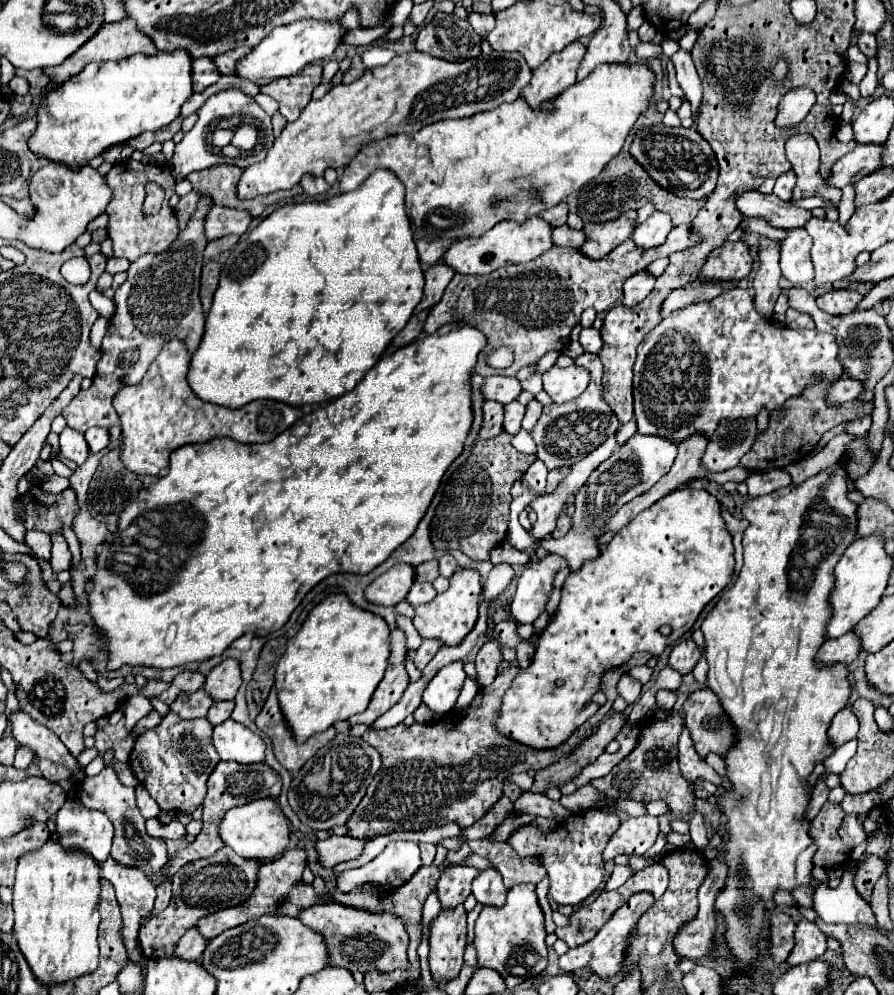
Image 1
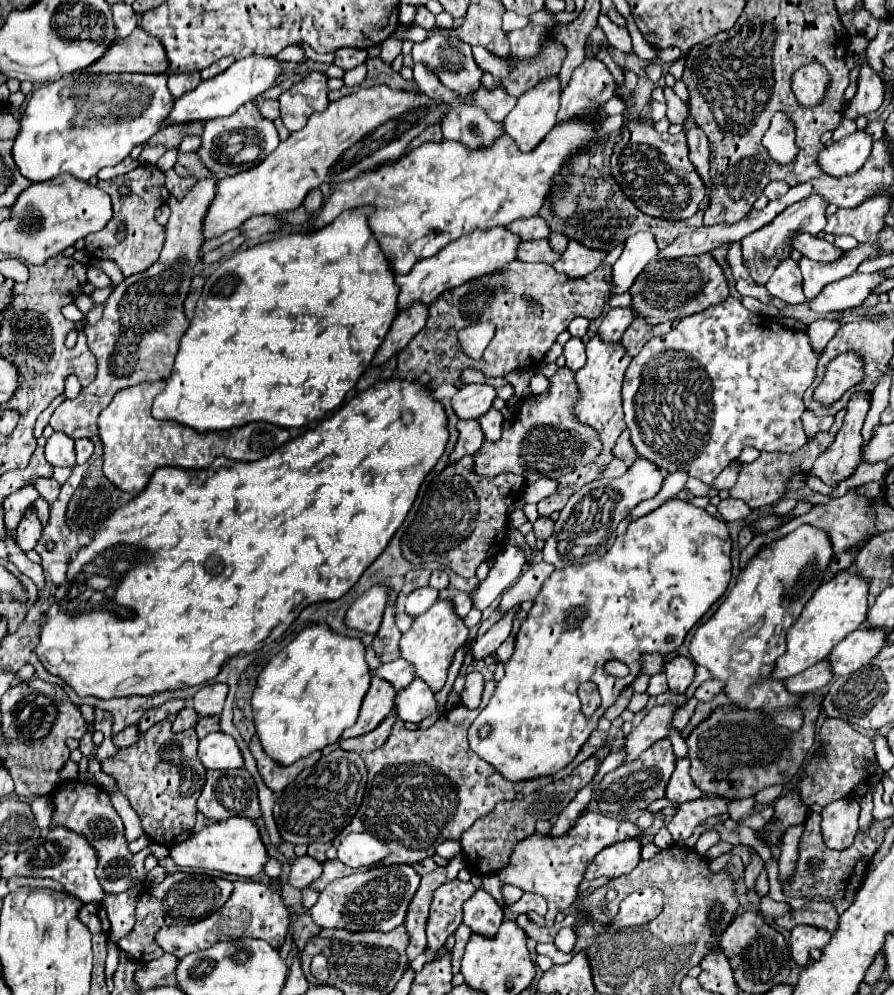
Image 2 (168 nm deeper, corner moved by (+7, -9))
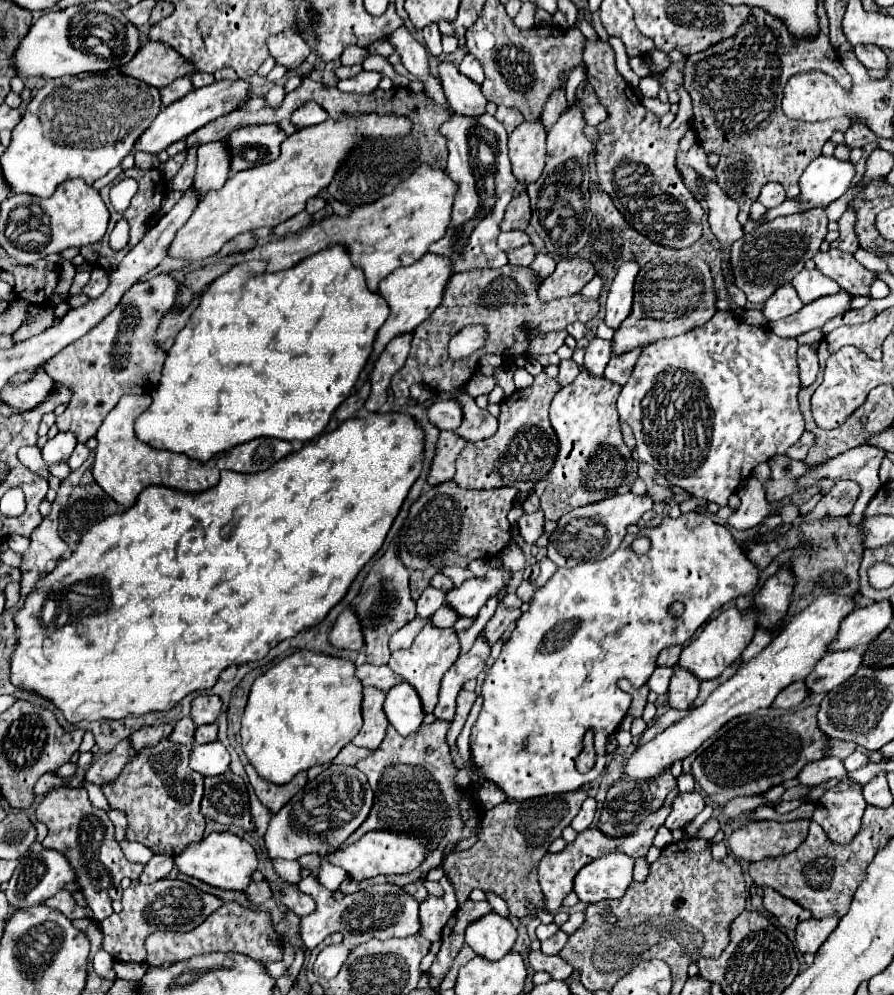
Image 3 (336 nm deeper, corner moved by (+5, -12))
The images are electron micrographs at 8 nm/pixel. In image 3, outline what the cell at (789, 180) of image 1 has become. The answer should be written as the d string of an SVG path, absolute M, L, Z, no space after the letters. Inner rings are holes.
M766 183L762 187L762 193L758 197L758 201L764 205L764 207L778 207L782 201L786 199L786 191L780 183Z

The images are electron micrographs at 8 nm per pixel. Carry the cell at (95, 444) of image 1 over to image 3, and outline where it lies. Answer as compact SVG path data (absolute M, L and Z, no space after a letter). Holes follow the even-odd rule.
M78 443L74 453L72 453L72 457L70 457L70 461L68 461L70 469L78 469L88 459L88 455L90 455L90 449L84 443Z

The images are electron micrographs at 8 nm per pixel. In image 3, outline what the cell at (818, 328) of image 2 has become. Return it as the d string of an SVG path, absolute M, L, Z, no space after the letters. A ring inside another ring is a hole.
M800 345L798 347L798 367L800 367L800 381L802 387L814 383L818 373L818 351L812 345Z

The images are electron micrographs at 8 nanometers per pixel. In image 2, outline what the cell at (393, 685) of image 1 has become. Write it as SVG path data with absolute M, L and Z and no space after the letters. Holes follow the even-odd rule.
M374 676L370 682L370 690L364 696L362 710L360 710L356 724L352 728L344 730L342 738L352 738L352 736L362 736L362 734L372 732L390 714L394 694L396 692L388 682Z

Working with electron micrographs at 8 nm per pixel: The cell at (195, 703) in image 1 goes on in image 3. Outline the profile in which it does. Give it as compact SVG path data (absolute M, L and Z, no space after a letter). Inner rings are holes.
M186 717L186 719L180 719L176 725L174 725L174 731L170 735L172 741L176 743L194 743L194 731L196 731L196 725L192 721L192 717Z

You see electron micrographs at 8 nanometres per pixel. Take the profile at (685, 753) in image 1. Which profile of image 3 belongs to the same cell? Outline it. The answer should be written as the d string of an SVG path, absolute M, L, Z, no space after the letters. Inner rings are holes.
M698 791L690 793L678 793L672 801L672 811L666 817L666 827L672 829L682 829L688 821L692 821L700 811L704 809L704 799Z

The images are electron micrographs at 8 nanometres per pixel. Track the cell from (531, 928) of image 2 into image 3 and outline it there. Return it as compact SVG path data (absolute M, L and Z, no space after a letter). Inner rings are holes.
M560 929L554 937L542 941L542 947L540 947L540 949L542 949L544 953L560 953L562 947L566 945L566 941L568 941L568 933L564 933L564 931Z

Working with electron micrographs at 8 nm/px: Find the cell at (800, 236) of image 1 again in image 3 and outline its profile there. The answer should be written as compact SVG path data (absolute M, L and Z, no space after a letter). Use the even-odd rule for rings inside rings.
M790 283L778 287L778 291L774 291L774 295L764 303L764 317L768 321L778 321L784 319L796 311L800 311L804 307L802 299L798 299L798 293L794 291L794 287Z

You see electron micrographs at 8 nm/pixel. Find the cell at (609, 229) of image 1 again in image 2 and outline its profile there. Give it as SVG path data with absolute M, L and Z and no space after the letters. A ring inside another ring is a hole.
M570 242L566 252L560 256L560 260L554 262L554 268L556 272L574 280L574 278L582 278L594 272L604 258L606 258L606 252L596 252L590 248L586 250L582 248L582 244Z

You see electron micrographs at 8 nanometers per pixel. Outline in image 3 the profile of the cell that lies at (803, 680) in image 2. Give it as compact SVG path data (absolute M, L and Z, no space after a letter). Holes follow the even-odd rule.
M796 681L792 685L788 685L784 691L780 691L772 703L772 707L778 707L778 709L788 709L788 707L796 707L800 705L806 697L810 695L808 687L804 681Z

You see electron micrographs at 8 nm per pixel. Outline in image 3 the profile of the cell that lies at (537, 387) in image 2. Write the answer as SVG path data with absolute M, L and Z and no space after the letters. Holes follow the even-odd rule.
M516 369L514 371L514 385L516 385L516 389L526 389L526 387L530 387L532 381L534 381L534 377L526 369Z

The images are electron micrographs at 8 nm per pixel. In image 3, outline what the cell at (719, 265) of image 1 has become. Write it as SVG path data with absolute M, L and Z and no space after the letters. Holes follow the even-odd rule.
M690 257L688 261L652 259L640 267L634 285L634 305L622 327L618 327L612 337L612 353L624 353L634 347L666 337L676 337L694 327L700 327L718 311L716 301L718 297L714 291L714 279L706 261L698 257Z

